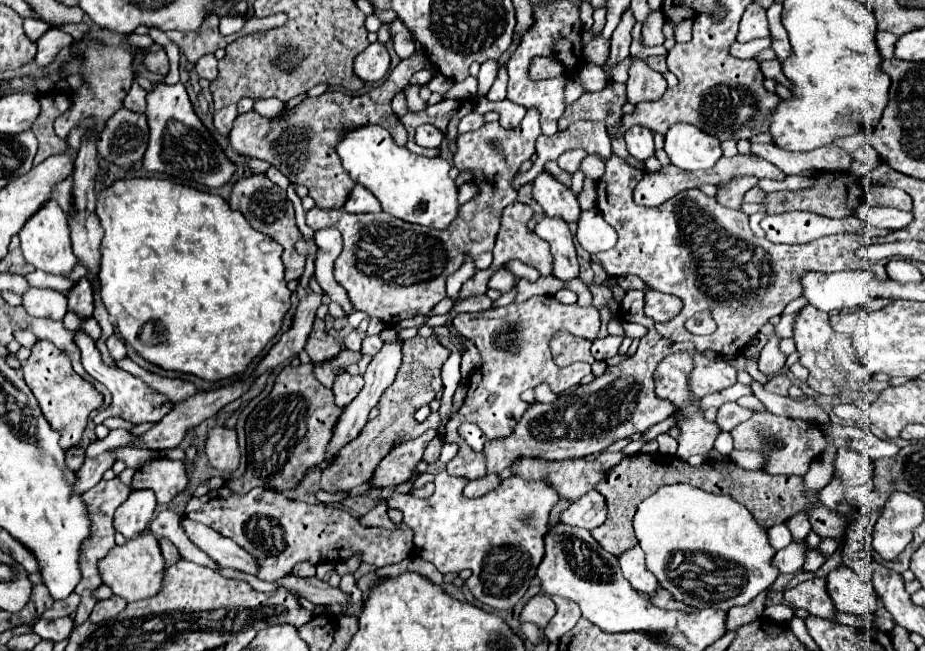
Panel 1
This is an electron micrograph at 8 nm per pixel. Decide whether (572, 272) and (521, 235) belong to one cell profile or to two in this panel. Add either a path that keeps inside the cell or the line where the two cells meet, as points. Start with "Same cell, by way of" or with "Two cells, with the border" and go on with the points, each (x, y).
Two cells, with the border (533, 230), (542, 239), (545, 239), (545, 242), (549, 243), (549, 250), (552, 252), (553, 255), (553, 265), (551, 274)

